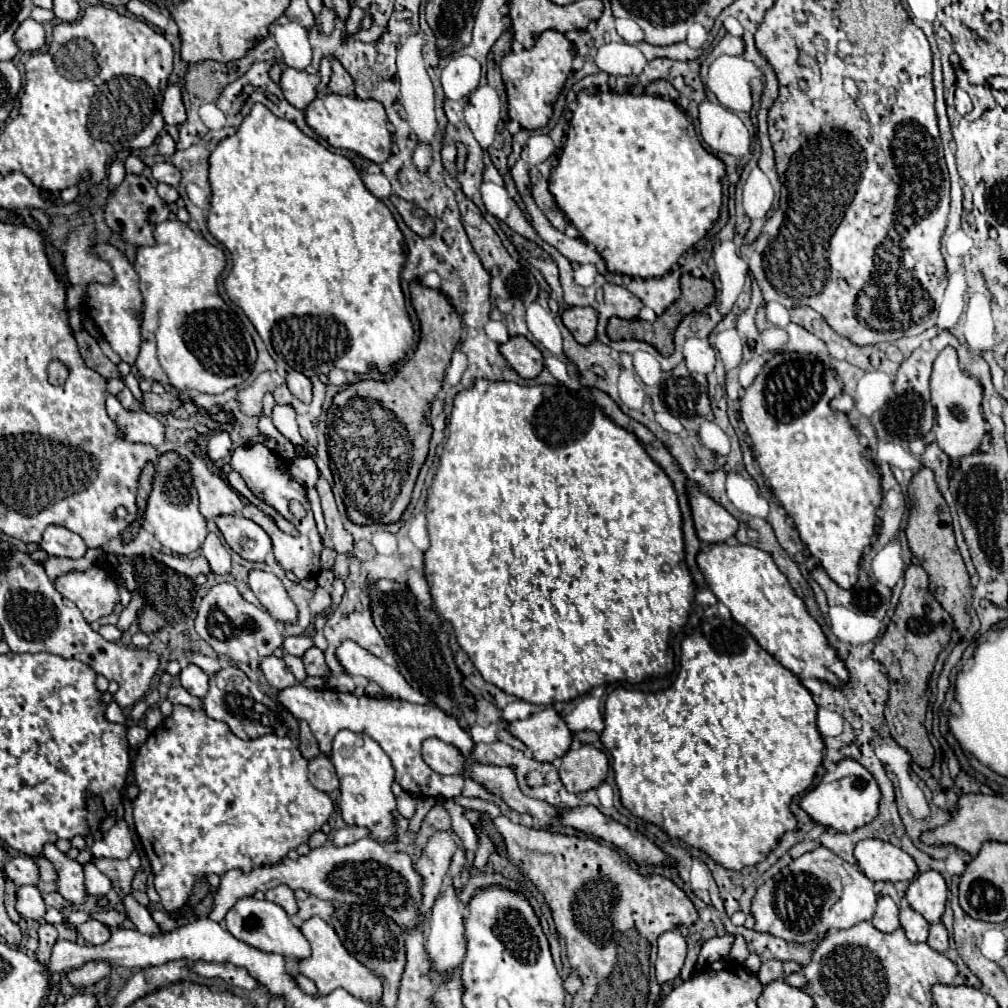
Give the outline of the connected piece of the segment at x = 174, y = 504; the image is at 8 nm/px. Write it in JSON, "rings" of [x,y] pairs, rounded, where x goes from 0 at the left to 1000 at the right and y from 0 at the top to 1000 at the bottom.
{"rings":[[[165,448],[155,460],[155,474],[151,490],[147,494],[145,516],[151,520],[155,536],[177,552],[187,552],[194,548],[206,530],[204,516],[196,508],[196,490],[187,470],[187,460],[177,448]]]}

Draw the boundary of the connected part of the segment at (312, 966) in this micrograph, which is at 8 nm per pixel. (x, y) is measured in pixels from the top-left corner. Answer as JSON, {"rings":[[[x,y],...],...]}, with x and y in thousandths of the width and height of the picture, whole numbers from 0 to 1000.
{"rings":[[[310,909],[308,913],[304,913],[298,919],[298,925],[308,935],[310,946],[308,946],[308,950],[296,952],[296,962],[298,962],[298,966],[302,966],[304,970],[313,974],[317,986],[327,986],[331,980],[341,980],[349,988],[359,990],[361,994],[367,994],[367,996],[375,996],[377,994],[377,988],[379,988],[377,970],[369,962],[365,962],[361,956],[357,956],[351,948],[347,948],[347,944],[339,938],[337,931],[333,929],[333,923],[325,915],[321,915],[315,909]]]}

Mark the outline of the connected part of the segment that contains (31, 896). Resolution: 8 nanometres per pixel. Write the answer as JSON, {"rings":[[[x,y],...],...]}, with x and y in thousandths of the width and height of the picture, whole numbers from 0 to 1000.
{"rings":[[[20,879],[16,885],[16,903],[26,913],[42,913],[46,897],[36,879]]]}

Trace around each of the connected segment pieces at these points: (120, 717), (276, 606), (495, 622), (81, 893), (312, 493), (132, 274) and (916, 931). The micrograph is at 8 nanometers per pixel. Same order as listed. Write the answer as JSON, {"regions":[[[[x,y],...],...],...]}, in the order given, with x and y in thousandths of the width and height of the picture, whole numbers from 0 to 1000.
{"regions":[[[[109,696],[109,698],[105,700],[103,712],[105,712],[107,716],[117,716],[117,718],[123,718],[123,716],[125,716],[125,712],[123,712],[123,708],[121,708],[121,704],[119,704],[119,700],[117,700],[115,696]]],[[[250,565],[246,569],[246,581],[274,615],[278,617],[294,615],[294,601],[284,589],[284,583],[274,569],[262,565]]],[[[482,375],[472,377],[470,385],[456,389],[450,395],[444,438],[440,440],[437,464],[429,478],[423,514],[429,538],[421,552],[427,589],[437,611],[448,619],[456,643],[466,651],[482,677],[526,698],[546,700],[569,694],[599,677],[631,679],[647,671],[663,669],[663,659],[669,657],[665,635],[681,619],[690,589],[688,575],[679,558],[673,492],[663,470],[637,444],[631,431],[611,423],[599,413],[587,389],[565,387],[560,381],[516,383],[512,379],[488,379]]],[[[46,837],[42,845],[58,863],[58,885],[71,897],[79,899],[85,895],[87,885],[83,879],[83,865],[75,853],[65,851],[54,837]]],[[[313,484],[305,485],[305,493],[309,501],[309,505],[312,510],[312,515],[314,521],[315,528],[320,537],[322,528],[323,528],[323,520],[319,509],[319,504],[317,500],[317,494]]],[[[97,242],[95,250],[105,256],[115,272],[115,278],[111,284],[101,284],[101,282],[89,282],[87,284],[87,304],[93,319],[99,323],[103,335],[109,339],[111,347],[127,361],[133,361],[137,349],[139,349],[139,319],[141,319],[141,290],[137,286],[137,272],[133,264],[125,258],[125,254],[115,248],[109,242]]],[[[895,893],[895,897],[893,897],[893,917],[895,917],[895,921],[897,921],[903,935],[911,937],[911,935],[921,933],[923,917],[899,893]]]]}

